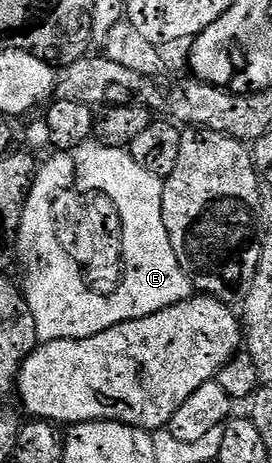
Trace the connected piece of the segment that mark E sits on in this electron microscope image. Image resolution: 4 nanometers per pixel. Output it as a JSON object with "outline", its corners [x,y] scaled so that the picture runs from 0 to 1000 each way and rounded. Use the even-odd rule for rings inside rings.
{"outline":[[[327,305],[309,309],[272,328],[279,348],[279,395],[320,395],[346,400],[349,406],[371,406],[379,415],[393,415],[397,421],[412,421],[426,438],[438,438],[430,447],[434,488],[441,486],[441,516],[456,523],[456,605],[441,611],[441,622],[430,629],[412,631],[404,637],[364,637],[364,631],[349,626],[335,633],[272,633],[265,629],[309,629],[309,624],[272,624],[272,620],[221,620],[221,607],[213,607],[213,538],[221,533],[191,533],[188,521],[213,518],[210,495],[206,495],[206,471],[195,462],[176,460],[176,428],[162,417],[162,382],[143,371],[132,371],[129,391],[118,395],[114,415],[103,419],[99,438],[85,451],[81,477],[70,482],[70,503],[59,514],[59,555],[63,562],[88,570],[88,611],[81,609],[81,626],[92,637],[99,654],[110,659],[114,674],[125,676],[129,685],[129,715],[132,730],[143,739],[180,741],[199,734],[301,734],[327,732],[338,726],[353,726],[368,717],[386,717],[390,711],[415,708],[426,700],[456,700],[463,693],[478,691],[515,691],[522,685],[551,685],[566,676],[581,676],[596,667],[625,667],[625,659],[654,659],[669,650],[710,644],[713,622],[699,598],[669,581],[669,572],[654,572],[654,555],[640,546],[640,529],[625,529],[625,503],[610,503],[610,477],[596,469],[596,417],[603,415],[603,389],[588,387],[566,374],[551,374],[522,356],[507,356],[507,348],[493,348],[482,341],[456,339],[456,343],[368,343],[353,352],[353,324],[360,324],[357,311],[349,307]],[[151,531],[147,542],[162,546],[184,546],[191,538],[191,559],[169,559],[169,564],[191,566],[191,572],[154,572],[154,566],[132,564],[132,538]]]}

